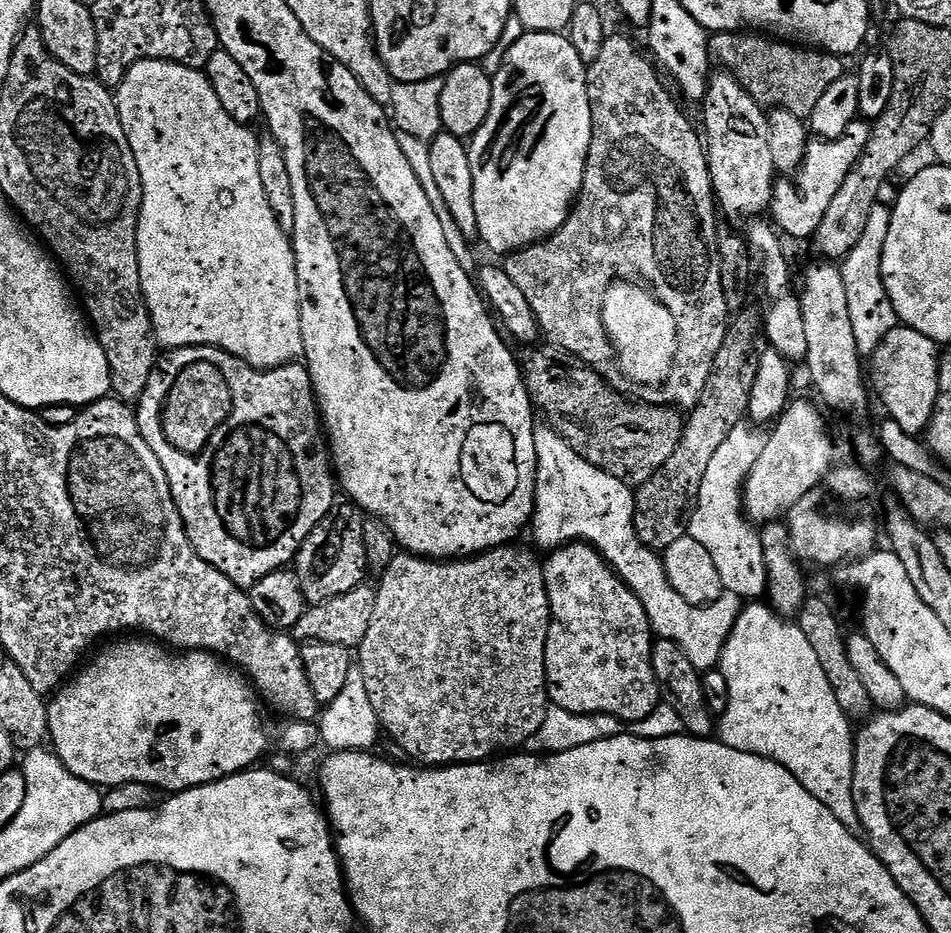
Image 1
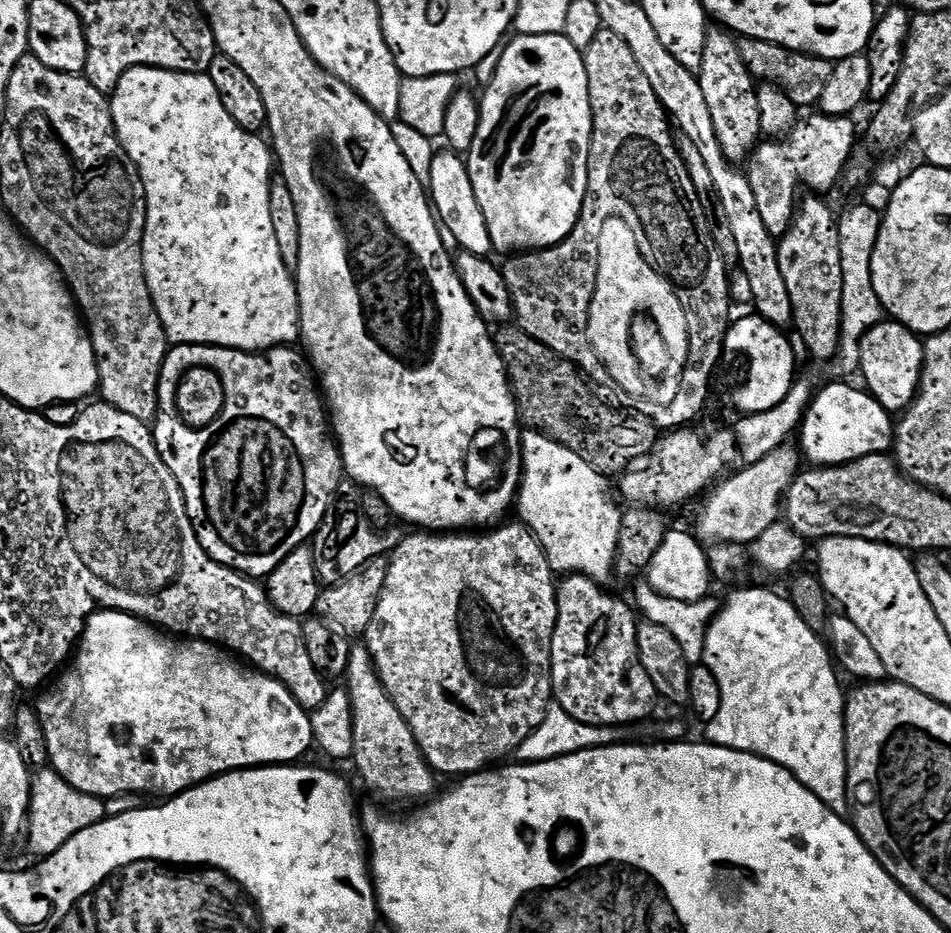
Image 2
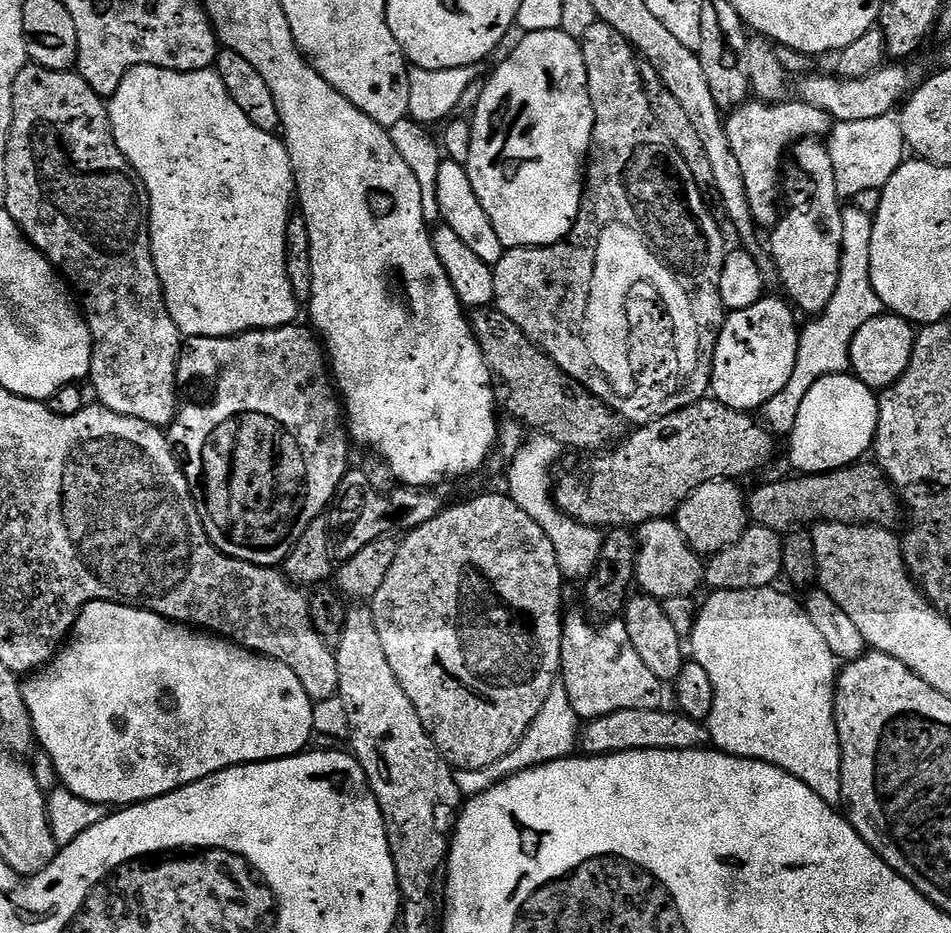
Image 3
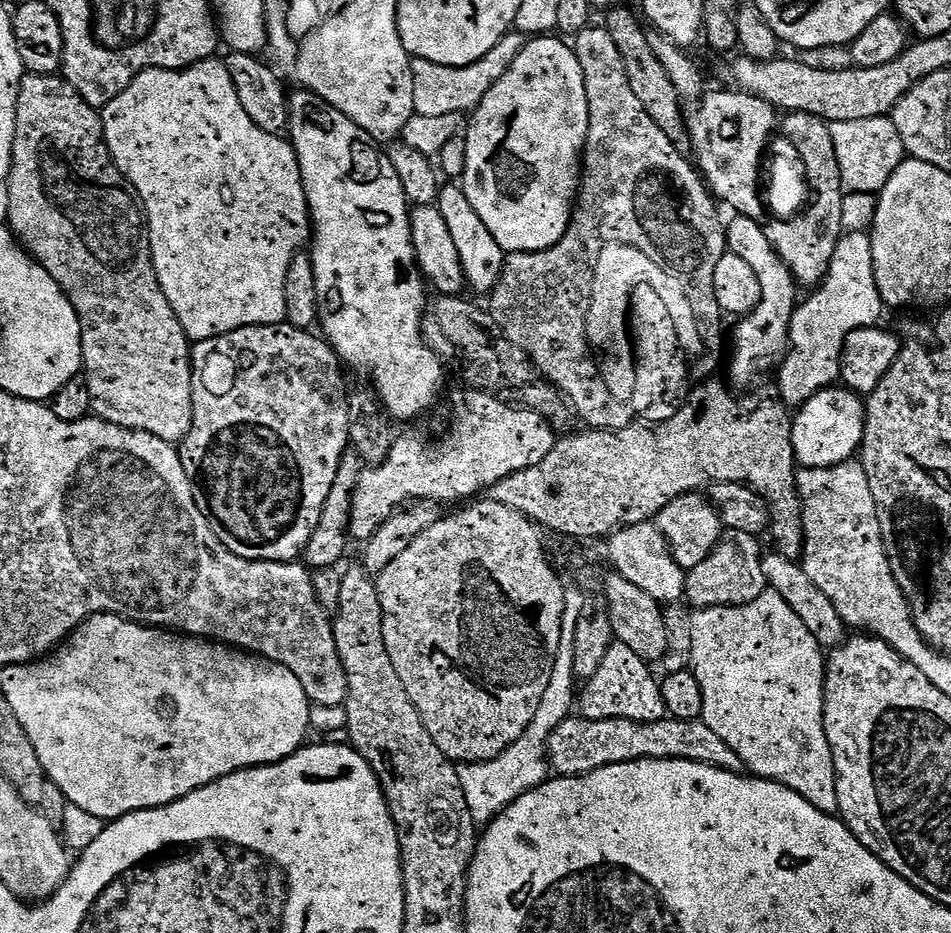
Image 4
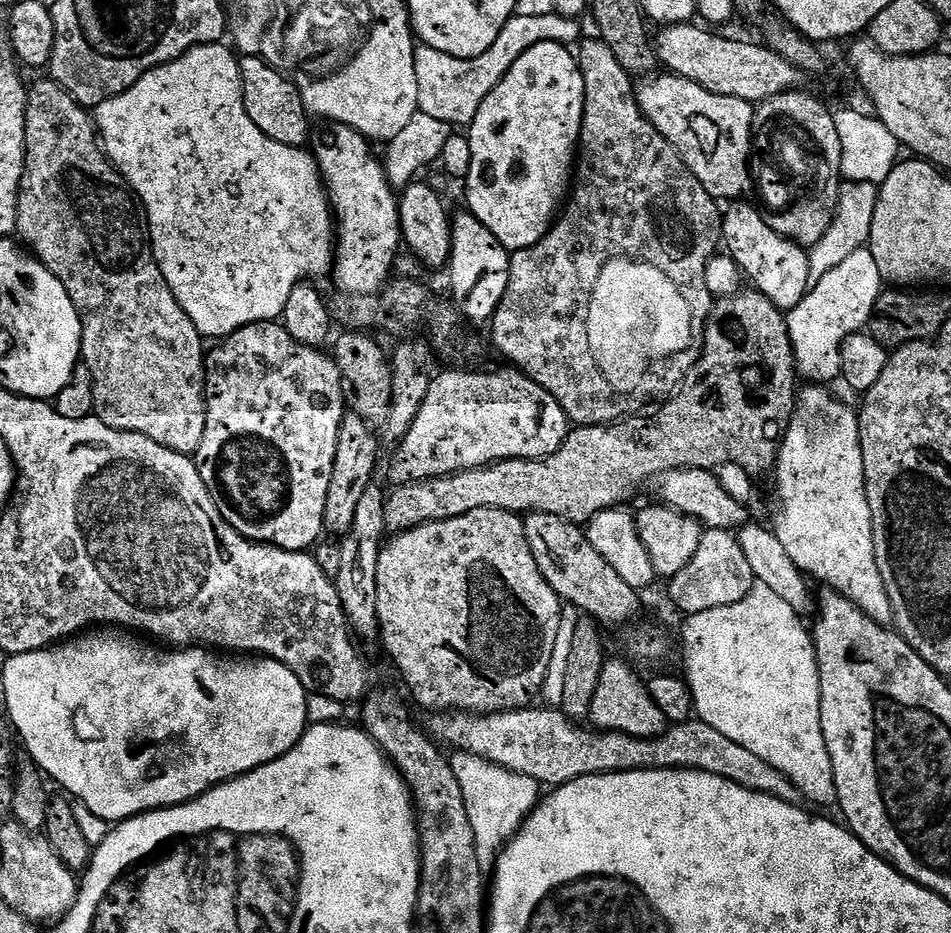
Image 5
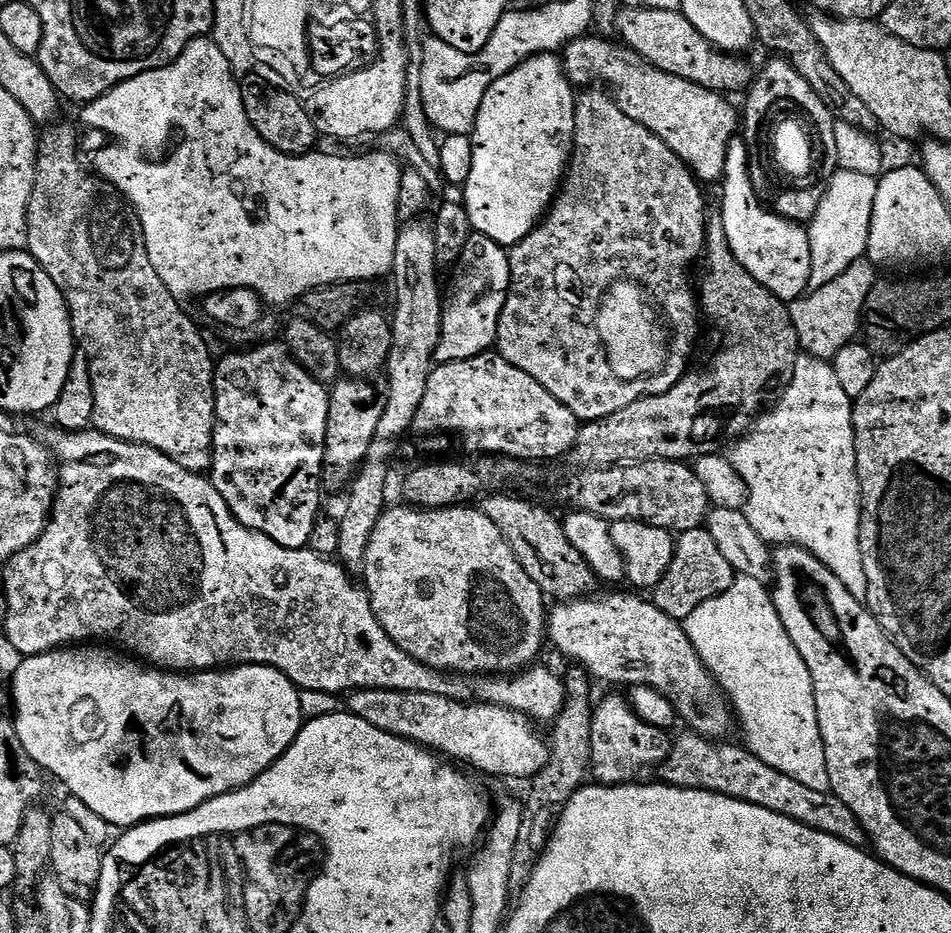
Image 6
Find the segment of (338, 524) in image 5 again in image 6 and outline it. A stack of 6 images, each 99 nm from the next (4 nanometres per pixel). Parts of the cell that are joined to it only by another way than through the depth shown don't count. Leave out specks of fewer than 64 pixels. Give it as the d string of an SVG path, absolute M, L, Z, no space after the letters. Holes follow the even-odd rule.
M340 378L330 388L330 414L328 415L328 433L326 434L326 446L324 454L329 469L337 468L340 472L348 472L359 469L368 459L368 451L372 449L372 443L376 441L378 422L384 413L383 403L376 401L376 392L371 388L371 383L360 378Z

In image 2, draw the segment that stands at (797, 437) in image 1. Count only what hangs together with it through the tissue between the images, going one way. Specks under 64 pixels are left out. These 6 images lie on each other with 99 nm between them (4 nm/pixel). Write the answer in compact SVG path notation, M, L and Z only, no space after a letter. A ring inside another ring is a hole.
M790 447L775 449L761 461L741 467L741 472L734 473L729 480L721 479L707 493L708 501L695 528L701 541L750 546L765 530L777 524L782 516L784 495L802 468L801 453Z

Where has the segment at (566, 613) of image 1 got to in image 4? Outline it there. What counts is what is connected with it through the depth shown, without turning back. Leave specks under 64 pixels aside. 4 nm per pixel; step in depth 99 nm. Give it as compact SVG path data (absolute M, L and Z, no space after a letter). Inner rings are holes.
M613 643L610 654L598 666L598 674L594 674L583 685L578 696L579 715L587 720L605 720L606 718L626 718L636 724L658 722L668 716L666 702L662 702L660 680L652 677L649 665L630 646Z

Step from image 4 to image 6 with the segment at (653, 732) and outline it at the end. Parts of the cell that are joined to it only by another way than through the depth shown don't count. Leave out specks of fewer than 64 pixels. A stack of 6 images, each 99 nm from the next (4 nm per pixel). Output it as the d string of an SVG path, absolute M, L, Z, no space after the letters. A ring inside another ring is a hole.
M360 688L357 692L347 693L346 708L352 715L370 722L370 726L378 726L378 730L400 736L403 740L413 740L421 747L443 754L449 761L461 765L473 764L478 771L485 772L488 776L513 776L516 780L531 781L546 766L550 753L549 741L540 737L540 732L536 729L539 727L533 721L521 712L493 704L451 700L438 694L418 694L406 690ZM684 730L680 737L677 735L673 739L670 754L664 759L664 763L659 765L659 779L665 784L673 784L679 788L705 788L723 796L733 796L742 802L769 808L786 814L814 830L844 840L847 844L860 846L865 843L866 833L854 810L850 810L850 806L846 806L846 802L842 802L835 794L810 790L810 786L794 782L790 774L782 774L782 770L766 766L766 762L762 762L762 758L755 756L750 749L739 743L724 743L728 742Z

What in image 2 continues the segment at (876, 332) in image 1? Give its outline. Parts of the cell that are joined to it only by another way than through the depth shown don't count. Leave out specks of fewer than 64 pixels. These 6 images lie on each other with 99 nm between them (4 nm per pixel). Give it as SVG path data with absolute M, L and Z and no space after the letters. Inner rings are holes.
M856 202L853 208L848 208L838 220L840 229L840 249L842 250L842 270L844 271L844 323L840 325L840 350L839 353L832 357L830 367L837 372L837 377L852 378L860 371L859 346L860 339L866 332L880 321L885 319L886 313L878 294L874 294L874 282L872 281L872 251L878 242L880 233L880 222L882 214L878 210L870 210L862 202Z

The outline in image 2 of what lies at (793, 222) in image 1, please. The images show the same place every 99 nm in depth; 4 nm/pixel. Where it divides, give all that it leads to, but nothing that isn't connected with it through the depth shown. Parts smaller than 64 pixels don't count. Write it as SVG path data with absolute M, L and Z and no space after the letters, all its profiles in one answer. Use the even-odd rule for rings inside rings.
M815 115L795 123L783 138L761 143L746 161L746 175L754 199L758 201L758 214L762 214L770 229L787 229L794 215L795 184L799 180L813 193L825 194L839 182L852 156L852 147L856 144L855 119L852 116Z

